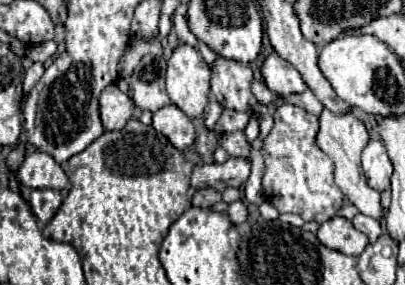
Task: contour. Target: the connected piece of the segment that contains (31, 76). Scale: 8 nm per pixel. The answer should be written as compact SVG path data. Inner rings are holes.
M40 62L32 64L32 66L26 70L26 76L24 76L24 94L30 92L30 88L42 78L42 74L44 74L44 64L40 64Z

